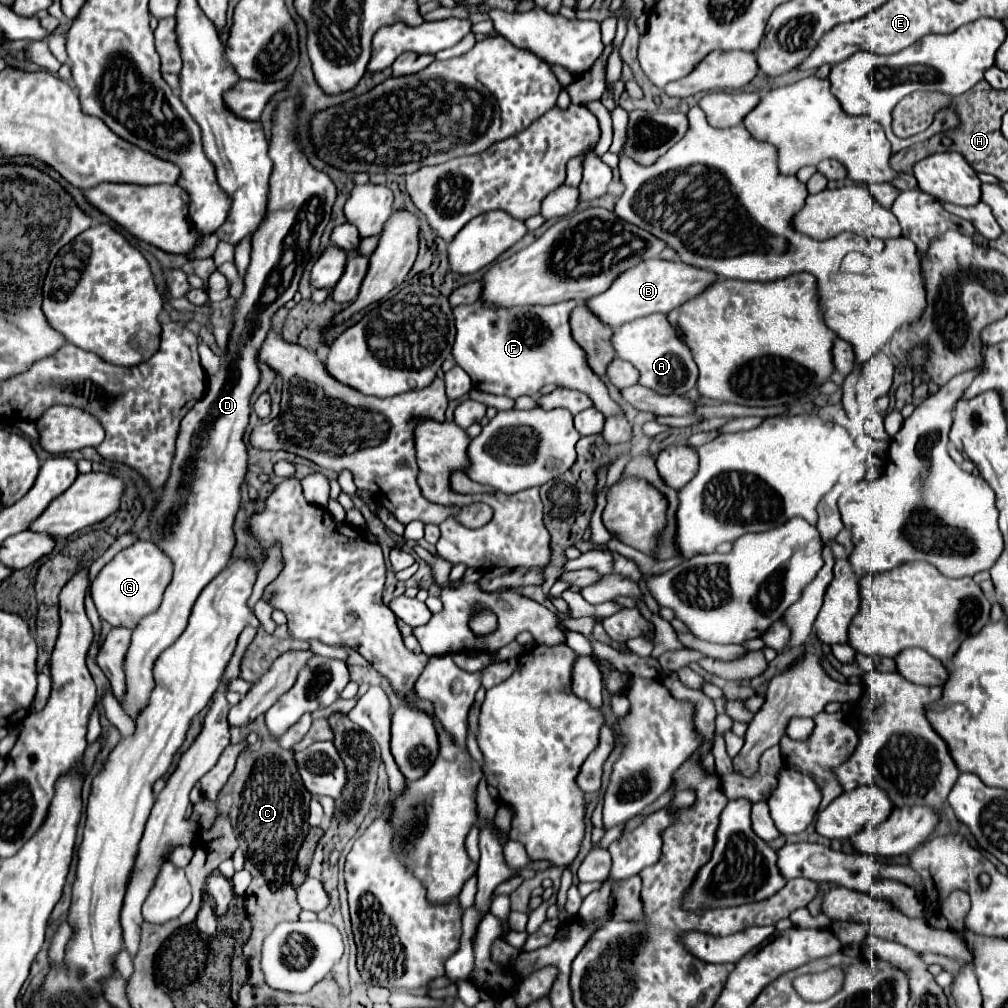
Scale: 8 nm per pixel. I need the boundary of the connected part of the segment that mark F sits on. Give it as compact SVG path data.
M487 301L459 305L453 309L457 329L453 357L479 391L517 399L521 395L533 397L545 385L557 385L587 393L605 417L609 413L619 413L617 403L609 397L605 381L591 371L585 351L571 335L569 315L575 305L577 301L507 309L489 305Z

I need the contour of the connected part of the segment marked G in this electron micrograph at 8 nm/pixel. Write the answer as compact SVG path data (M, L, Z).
M137 541L135 545L117 553L115 559L103 567L91 587L91 595L101 619L109 621L113 627L127 627L133 631L145 615L159 609L163 591L171 583L171 577L171 559L153 541Z

